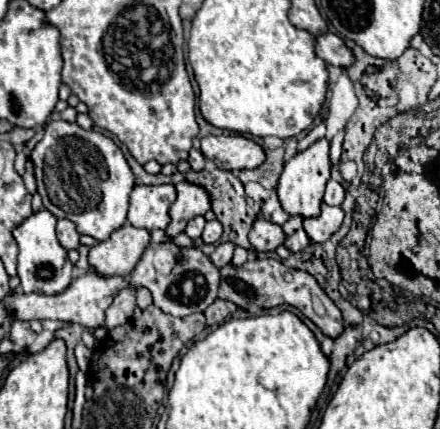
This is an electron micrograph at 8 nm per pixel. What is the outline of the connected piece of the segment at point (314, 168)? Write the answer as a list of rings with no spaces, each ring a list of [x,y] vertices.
[[[319,139],[303,153],[297,153],[285,161],[285,169],[277,183],[277,195],[279,195],[283,209],[291,217],[297,215],[297,217],[309,219],[309,217],[319,215],[319,205],[323,201],[325,183],[329,181],[329,169],[331,169],[331,161],[329,161],[329,141],[327,139]]]

